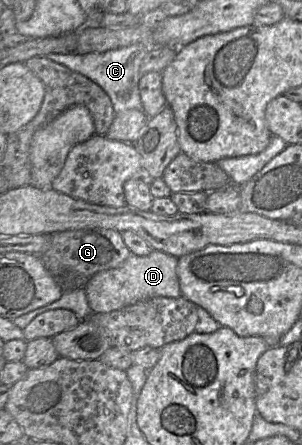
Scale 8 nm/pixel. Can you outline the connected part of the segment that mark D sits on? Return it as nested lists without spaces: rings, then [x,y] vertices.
[[[158,250],[147,256],[131,253],[120,267],[101,271],[88,280],[84,287],[88,304],[93,313],[107,313],[152,297],[180,297],[177,264],[177,257]]]

